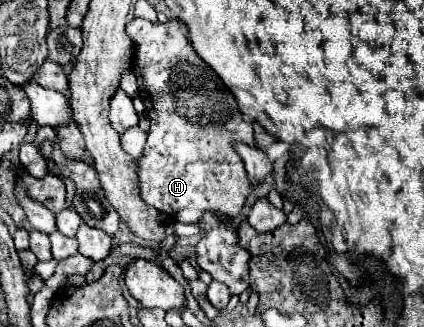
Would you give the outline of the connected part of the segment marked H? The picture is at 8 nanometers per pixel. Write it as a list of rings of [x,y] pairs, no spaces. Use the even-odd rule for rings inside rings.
[[[135,18],[127,24],[127,34],[135,44],[133,72],[137,76],[139,96],[151,120],[143,156],[137,158],[137,176],[143,202],[183,224],[199,222],[205,212],[235,220],[241,214],[251,186],[247,184],[244,162],[235,152],[233,144],[245,142],[247,146],[255,148],[257,144],[253,138],[253,124],[243,118],[235,96],[221,82],[215,70],[209,68],[199,58],[199,54],[195,54],[185,22],[169,20],[165,24],[155,24],[143,18]]]

